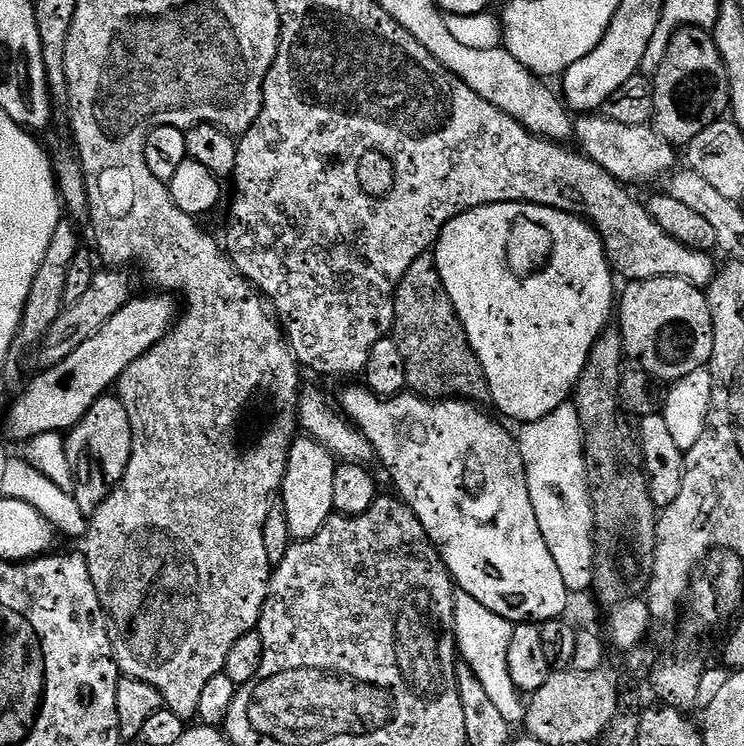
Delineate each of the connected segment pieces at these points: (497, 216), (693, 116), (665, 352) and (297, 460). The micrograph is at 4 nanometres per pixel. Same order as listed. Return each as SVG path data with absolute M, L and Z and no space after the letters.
M487 204L481 208L471 208L470 211L464 212L460 216L455 216L455 218L444 227L440 239L436 241L434 255L436 257L436 265L438 266L438 274L446 286L446 294L450 294L450 302L454 302L454 310L466 330L470 346L474 350L474 354L478 354L478 362L482 362L482 370L486 370L488 394L491 403L496 403L497 410L501 412L499 415L501 417L509 416L512 420L520 420L519 422L527 422L537 420L538 418L546 418L546 414L558 410L558 406L569 403L570 397L573 395L576 388L576 384L579 382L579 376L586 366L587 356L590 354L591 348L594 346L599 336L603 334L604 330L609 327L610 321L608 321L608 319L610 319L611 316L613 319L614 316L614 292L612 296L612 280L614 281L614 273L612 271L612 265L608 263L608 255L604 249L604 243L602 242L599 232L597 232L587 220L582 220L579 216L572 216L568 212L559 212L553 208L547 208L546 206L538 206L537 204Z
M685 26L670 38L666 54L662 62L656 67L654 79L654 114L651 123L656 133L666 138L673 146L686 146L706 126L710 126L715 120L721 119L728 112L728 75L726 66L722 62L722 54L718 54L718 46L714 42L711 31L706 28Z
M667 276L653 280L633 280L623 285L624 293L618 296L618 329L624 341L624 352L629 361L635 362L657 381L675 382L694 374L694 370L708 368L714 350L712 311L708 309L708 297L682 278Z
M304 434L293 439L288 451L288 465L282 489L286 522L290 526L293 541L314 538L314 534L318 534L329 516L333 515L334 474L337 463L336 457L328 453L326 446L322 446L311 436Z

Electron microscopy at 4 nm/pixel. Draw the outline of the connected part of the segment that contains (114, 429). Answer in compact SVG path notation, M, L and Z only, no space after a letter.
M105 394L90 406L88 413L67 433L64 441L66 458L70 462L72 475L71 493L76 497L78 510L92 517L106 502L106 498L122 482L126 474L126 466L132 453L132 427L130 414L126 406L122 406L119 395Z

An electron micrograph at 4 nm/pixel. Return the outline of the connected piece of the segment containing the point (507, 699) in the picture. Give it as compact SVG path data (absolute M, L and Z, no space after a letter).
M457 591L456 647L459 655L463 663L474 670L478 682L482 682L482 687L494 702L495 708L502 713L502 718L506 718L508 724L516 726L523 721L526 700L514 686L514 678L510 678L510 666L506 662L513 627L512 621L494 614L494 610L486 610L486 606L478 602L478 598L470 598L470 594Z

